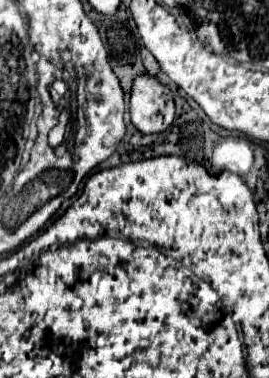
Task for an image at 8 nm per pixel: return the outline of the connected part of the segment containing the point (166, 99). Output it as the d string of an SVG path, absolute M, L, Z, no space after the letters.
M149 74L135 76L129 100L129 114L139 132L165 132L175 118L175 102L171 90Z

